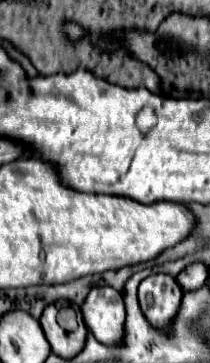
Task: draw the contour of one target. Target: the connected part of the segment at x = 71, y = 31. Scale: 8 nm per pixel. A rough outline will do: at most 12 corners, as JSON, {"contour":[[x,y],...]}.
{"contour":[[74,21],[64,23],[64,35],[68,39],[84,37],[86,29]]}

